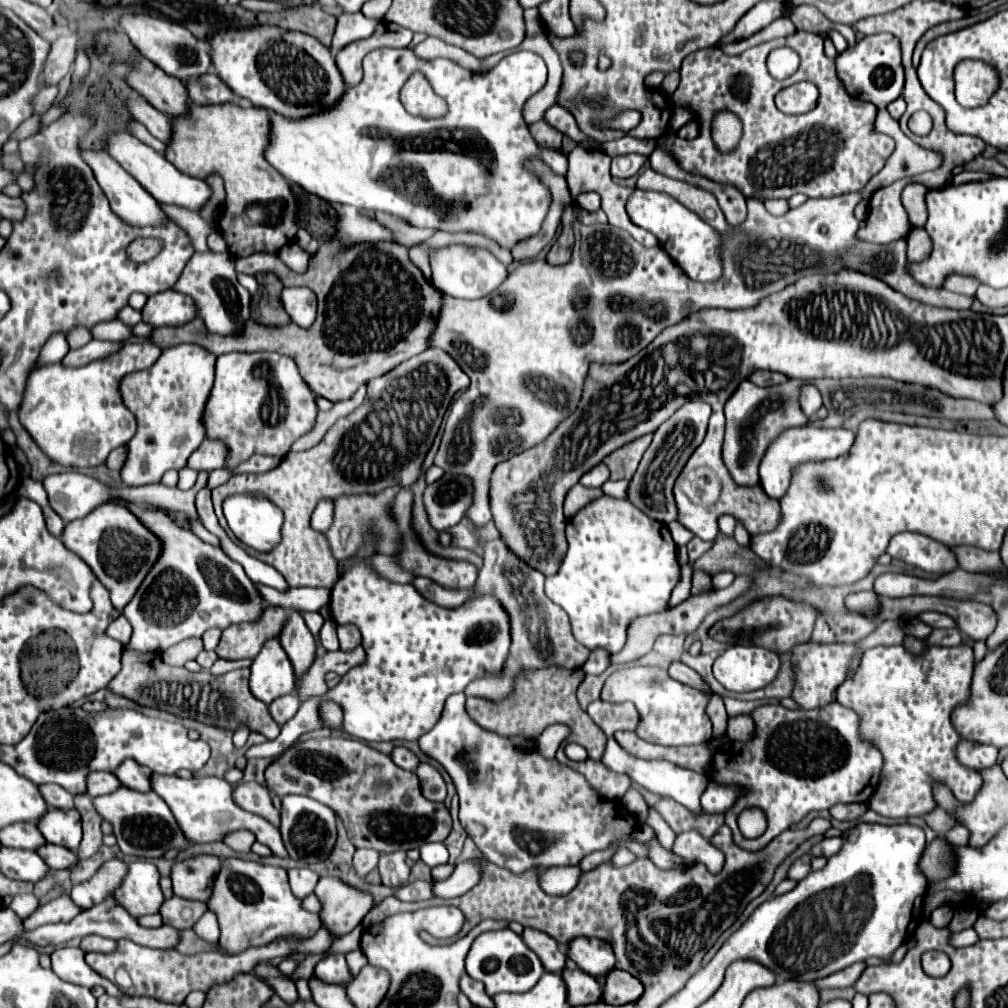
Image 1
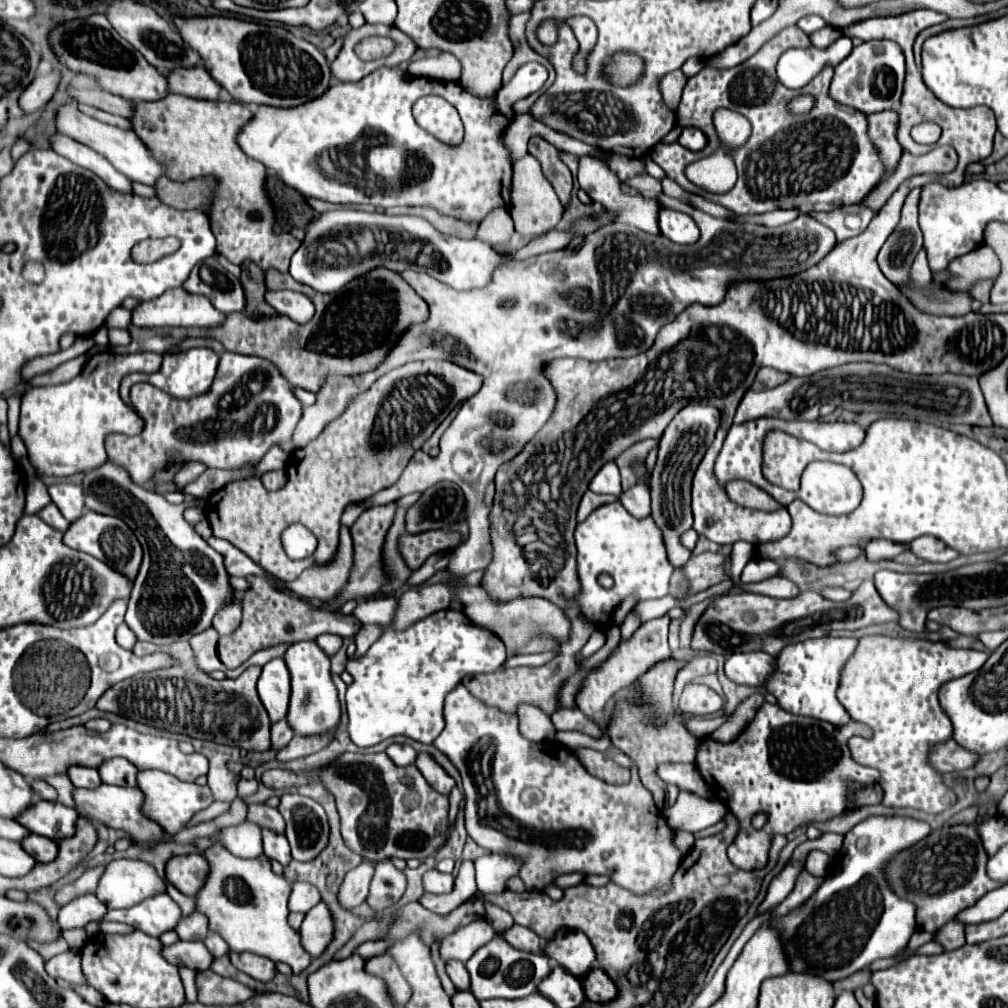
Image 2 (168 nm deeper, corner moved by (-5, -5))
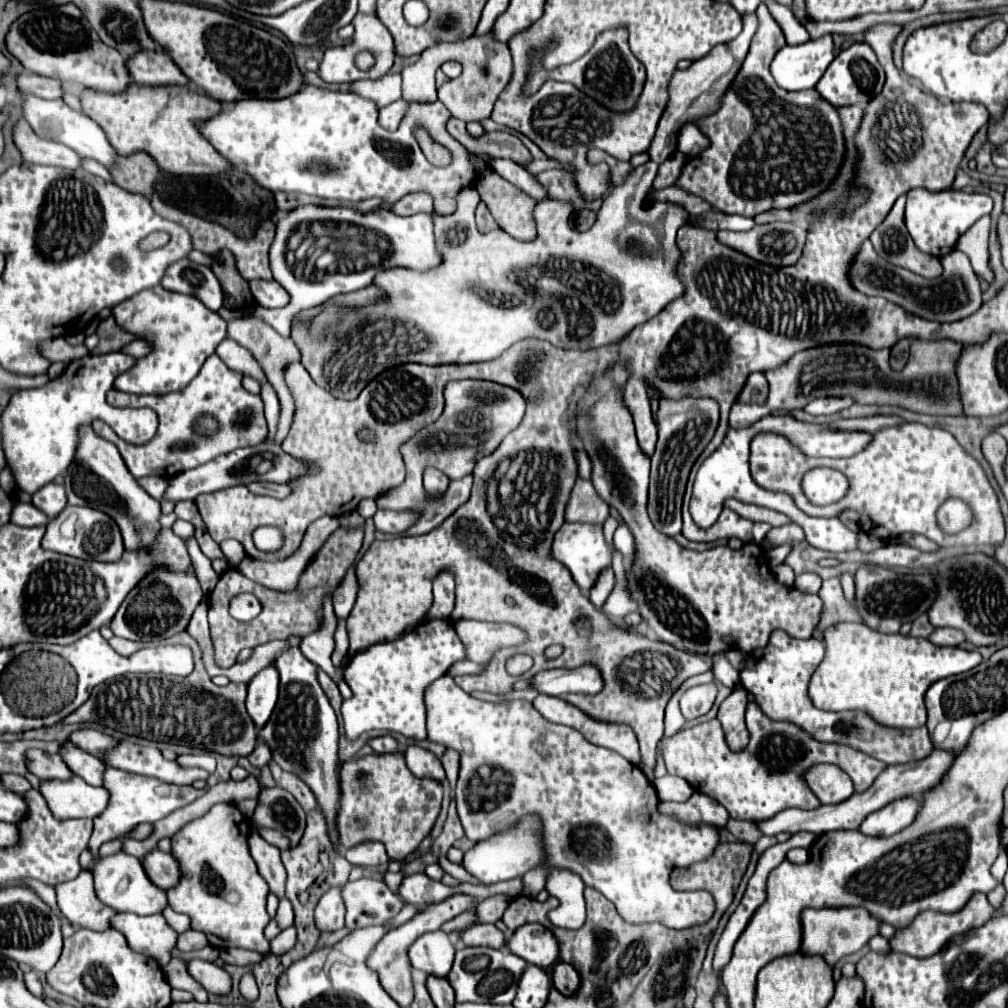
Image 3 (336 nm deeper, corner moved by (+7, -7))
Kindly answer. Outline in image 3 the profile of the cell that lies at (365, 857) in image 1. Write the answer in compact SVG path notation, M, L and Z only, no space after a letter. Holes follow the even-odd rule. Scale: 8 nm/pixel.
M341 886L321 896L315 908L315 926L319 932L335 932L345 926L345 906L341 902Z

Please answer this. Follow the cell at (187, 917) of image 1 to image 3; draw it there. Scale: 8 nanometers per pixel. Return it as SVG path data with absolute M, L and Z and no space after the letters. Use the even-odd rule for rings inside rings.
M187 930L183 934L179 934L179 942L177 942L177 948L181 952L191 952L191 950L201 950L205 948L209 942L205 938L205 934L197 932L197 930Z

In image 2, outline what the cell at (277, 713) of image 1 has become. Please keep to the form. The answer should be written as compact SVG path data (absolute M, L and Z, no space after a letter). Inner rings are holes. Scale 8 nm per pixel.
M283 718L283 720L279 720L279 722L275 722L275 724L271 726L273 750L277 750L277 748L283 748L285 744L289 744L289 740L291 740L291 738L293 738L293 728L289 726L287 718Z

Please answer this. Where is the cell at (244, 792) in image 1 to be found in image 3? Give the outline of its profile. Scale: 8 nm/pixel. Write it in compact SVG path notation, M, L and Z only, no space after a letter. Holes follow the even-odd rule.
M257 830L269 844L273 844L273 846L277 846L279 850L285 850L285 848L289 848L289 840L281 834L281 832L277 832L277 830Z

